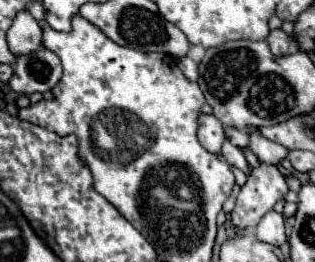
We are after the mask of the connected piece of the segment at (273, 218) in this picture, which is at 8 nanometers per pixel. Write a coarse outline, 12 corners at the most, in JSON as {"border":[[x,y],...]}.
{"border":[[267,212],[255,228],[261,242],[283,246],[285,220],[279,212]]}

